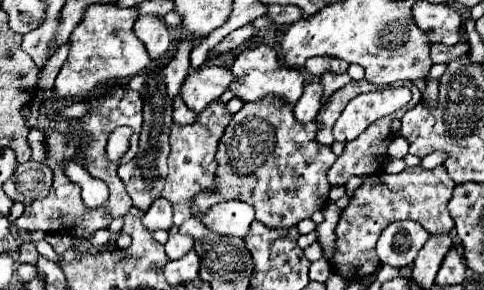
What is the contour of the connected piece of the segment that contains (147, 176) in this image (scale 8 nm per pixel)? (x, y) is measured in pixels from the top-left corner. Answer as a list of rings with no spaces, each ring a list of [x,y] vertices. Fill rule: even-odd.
[[[185,36],[177,44],[175,58],[165,68],[147,72],[147,74],[137,74],[127,82],[129,90],[141,92],[145,108],[143,108],[143,130],[141,130],[141,138],[139,138],[139,152],[133,160],[119,166],[119,178],[123,180],[129,196],[133,198],[133,206],[137,206],[143,212],[149,210],[153,200],[157,200],[161,196],[161,190],[165,184],[167,154],[169,154],[169,126],[173,122],[173,118],[171,118],[173,98],[179,94],[179,88],[189,74],[191,50],[193,50],[193,36]]]

